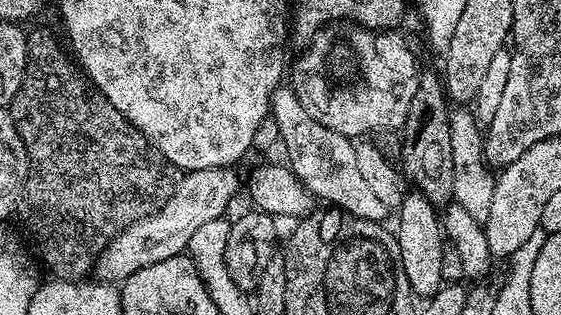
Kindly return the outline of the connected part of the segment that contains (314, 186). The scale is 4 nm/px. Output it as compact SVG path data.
M279 85L274 91L274 96L270 98L269 118L278 127L281 146L286 146L290 170L310 190L315 200L322 202L323 199L326 202L323 204L356 219L385 220L388 208L364 182L356 161L354 143L347 136L320 125L320 121L316 121L316 117L312 117L308 109L300 105L290 86Z

